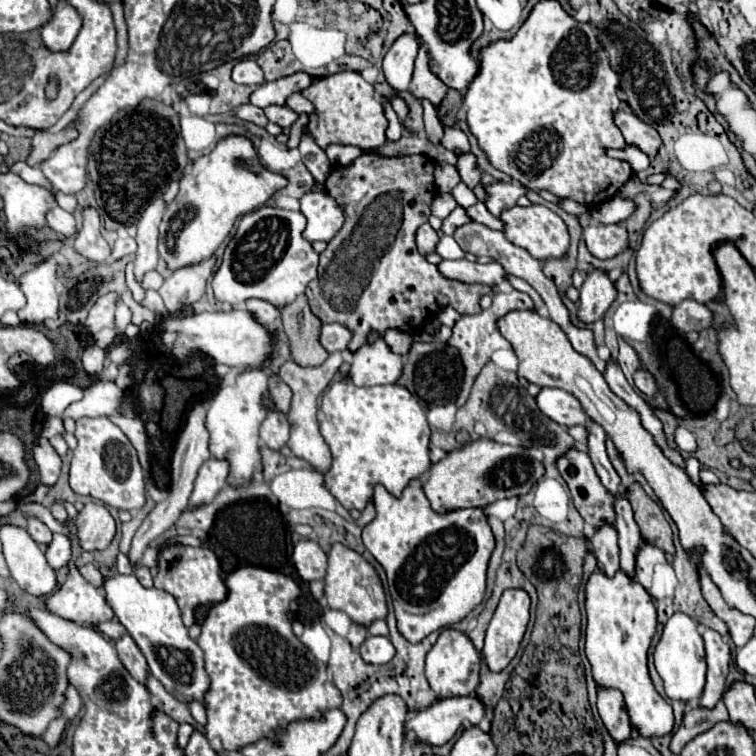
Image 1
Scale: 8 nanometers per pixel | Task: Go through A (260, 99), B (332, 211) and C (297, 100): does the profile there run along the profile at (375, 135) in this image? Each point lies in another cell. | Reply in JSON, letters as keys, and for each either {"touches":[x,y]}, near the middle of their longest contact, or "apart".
{"A":{"touches":[309,85]},"B":"apart","C":{"touches":[309,102]}}

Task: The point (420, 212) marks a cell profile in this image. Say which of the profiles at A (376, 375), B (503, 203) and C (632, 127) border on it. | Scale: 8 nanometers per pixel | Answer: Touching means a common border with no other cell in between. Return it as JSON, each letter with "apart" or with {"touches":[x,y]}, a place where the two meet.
{"A":{"touches":[366,338]},"B":"apart","C":"apart"}

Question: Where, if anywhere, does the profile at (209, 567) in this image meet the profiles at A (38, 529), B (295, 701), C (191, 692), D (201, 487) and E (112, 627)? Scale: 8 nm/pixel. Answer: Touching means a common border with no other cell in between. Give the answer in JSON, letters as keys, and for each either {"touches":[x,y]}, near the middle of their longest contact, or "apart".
{"A":"apart","B":{"touches":[226,591]},"C":{"touches":[175,602]},"D":"apart","E":"apart"}

